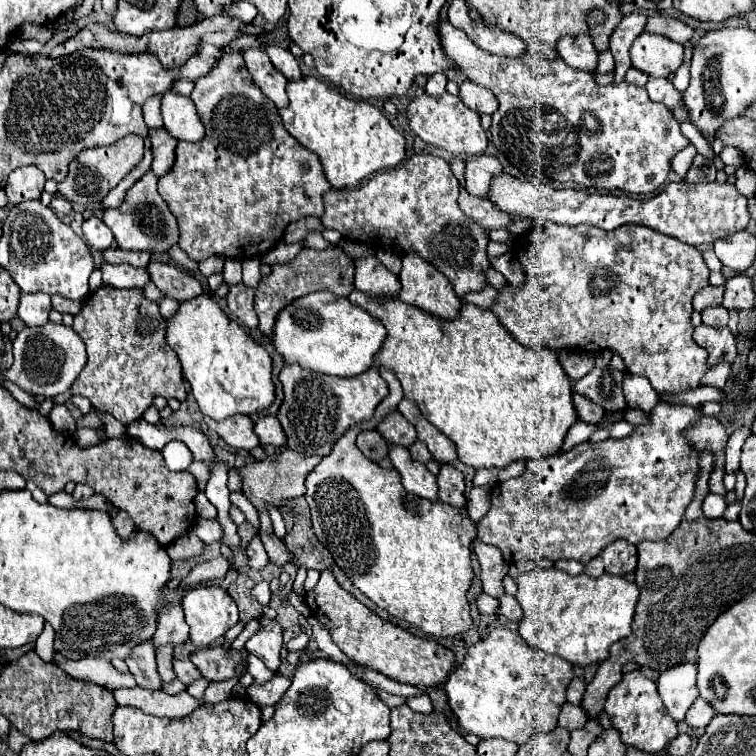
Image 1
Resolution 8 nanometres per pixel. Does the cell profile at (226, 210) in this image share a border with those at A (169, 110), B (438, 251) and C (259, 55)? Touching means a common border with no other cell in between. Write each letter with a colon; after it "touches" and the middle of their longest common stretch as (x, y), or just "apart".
A: touches (200, 121)
B: touches (323, 202)
C: touches (257, 84)

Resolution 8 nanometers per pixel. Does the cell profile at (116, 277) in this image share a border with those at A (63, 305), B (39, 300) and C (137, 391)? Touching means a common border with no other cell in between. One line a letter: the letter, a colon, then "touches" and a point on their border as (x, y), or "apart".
A: apart
B: apart
C: touches (122, 288)

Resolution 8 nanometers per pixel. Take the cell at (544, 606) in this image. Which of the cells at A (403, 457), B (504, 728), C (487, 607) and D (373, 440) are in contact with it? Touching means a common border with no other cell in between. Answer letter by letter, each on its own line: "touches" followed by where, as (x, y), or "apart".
A: apart
B: touches (543, 650)
C: apart
D: apart

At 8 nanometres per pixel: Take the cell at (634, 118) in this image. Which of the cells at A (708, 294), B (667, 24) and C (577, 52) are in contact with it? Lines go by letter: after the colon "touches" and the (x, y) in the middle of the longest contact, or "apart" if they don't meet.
A: apart
B: apart
C: touches (574, 66)

